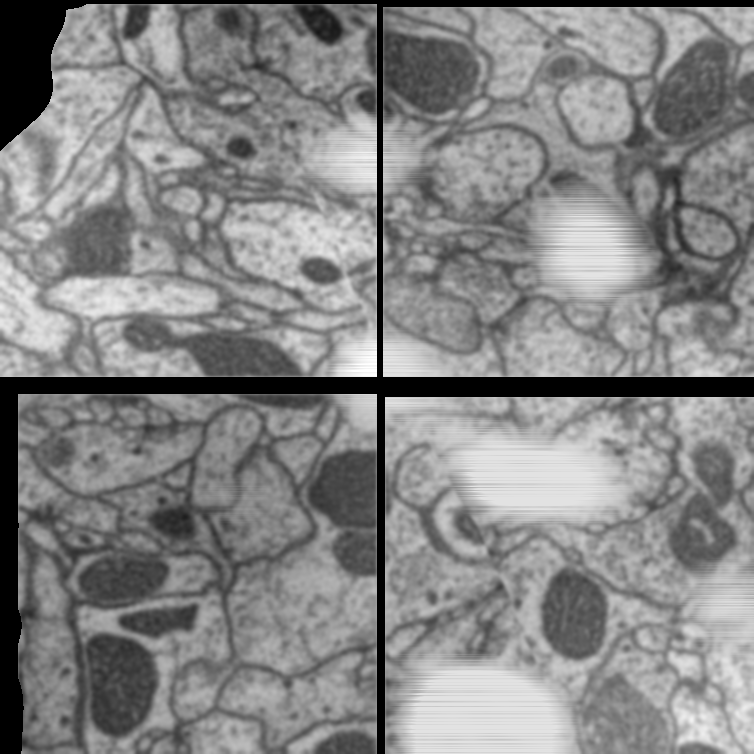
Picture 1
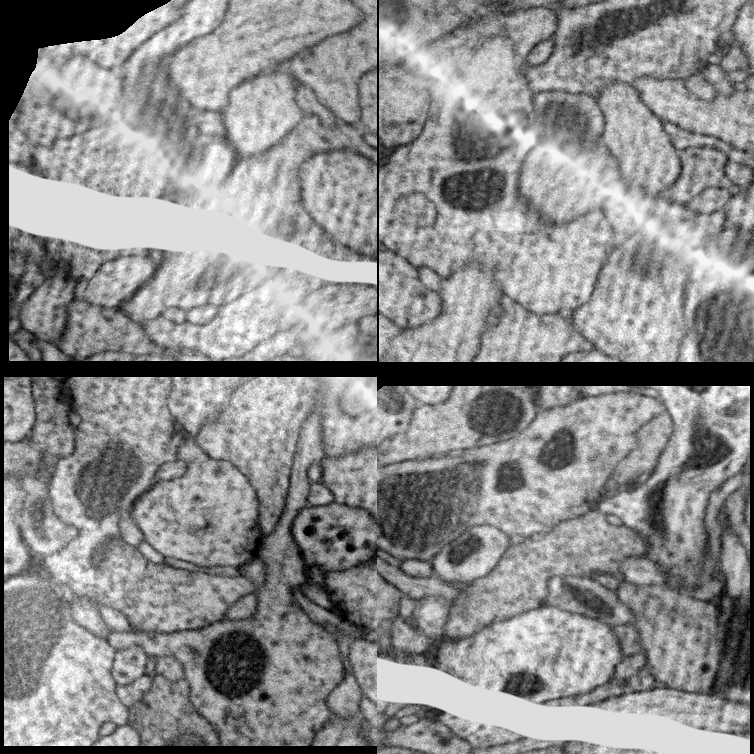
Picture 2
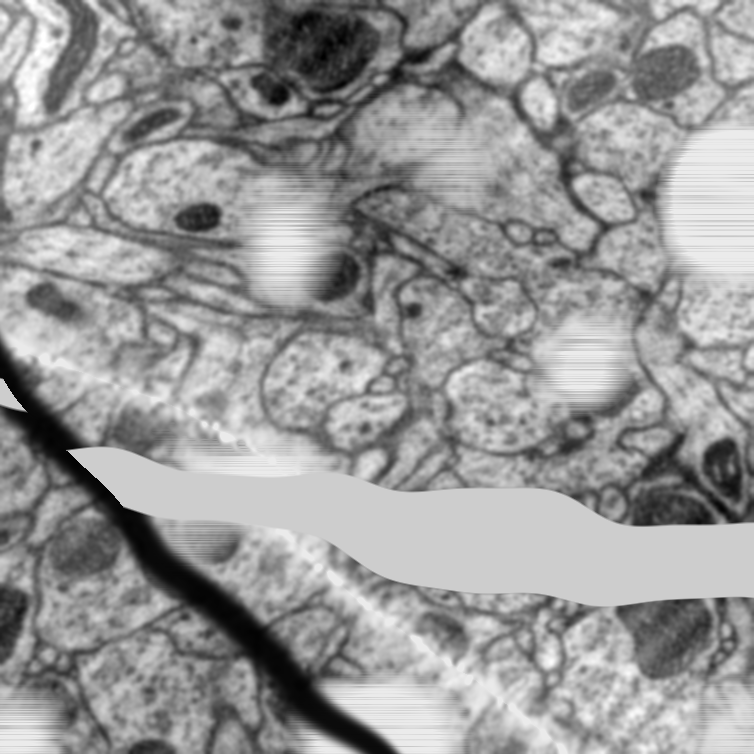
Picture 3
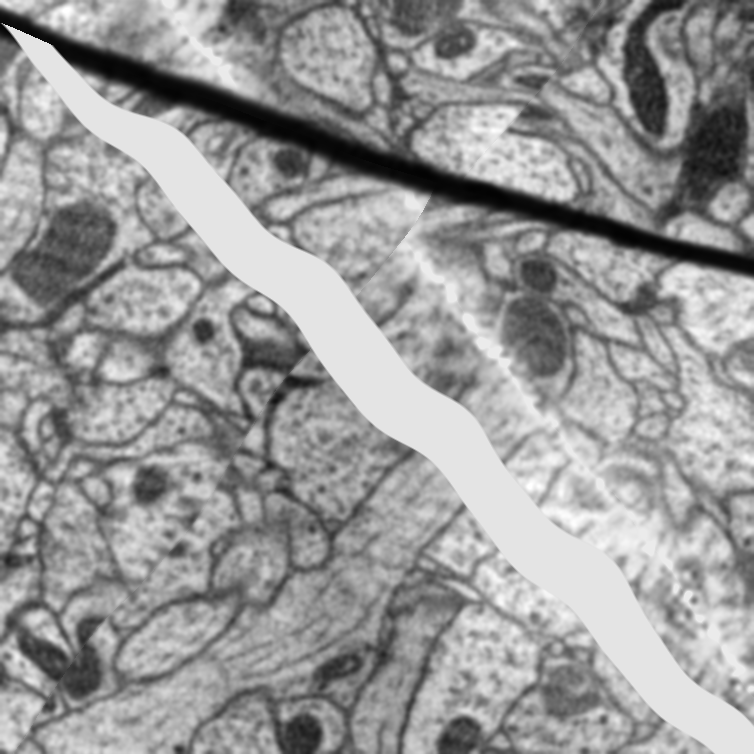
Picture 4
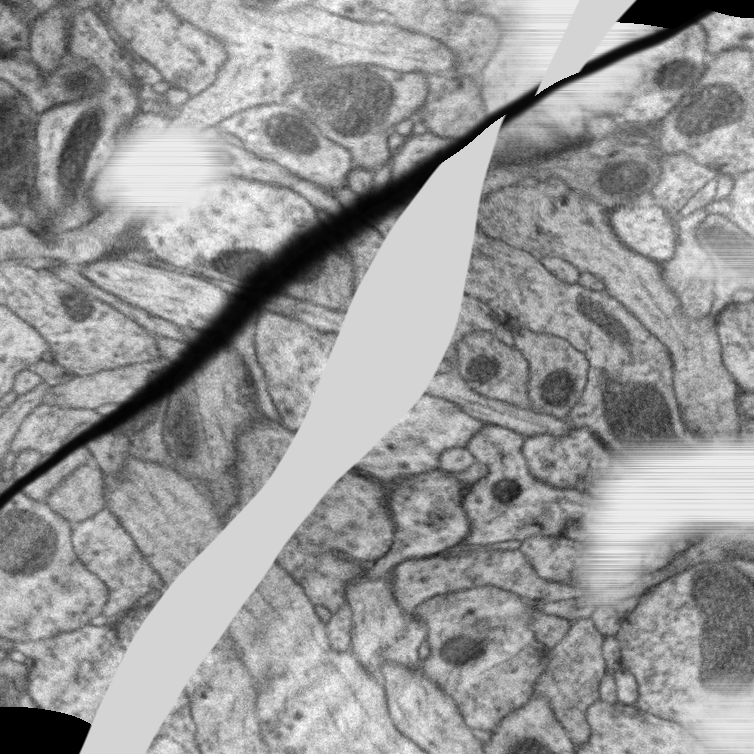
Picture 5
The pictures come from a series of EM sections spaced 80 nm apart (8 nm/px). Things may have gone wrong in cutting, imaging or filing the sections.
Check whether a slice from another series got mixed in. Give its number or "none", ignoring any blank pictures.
none

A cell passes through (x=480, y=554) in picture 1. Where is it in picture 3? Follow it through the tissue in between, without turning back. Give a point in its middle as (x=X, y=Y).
(x=361, y=422)

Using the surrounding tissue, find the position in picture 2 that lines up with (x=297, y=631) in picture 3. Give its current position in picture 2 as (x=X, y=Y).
(x=383, y=267)

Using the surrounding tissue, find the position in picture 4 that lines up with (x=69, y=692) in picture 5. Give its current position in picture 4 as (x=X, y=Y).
(x=505, y=671)

